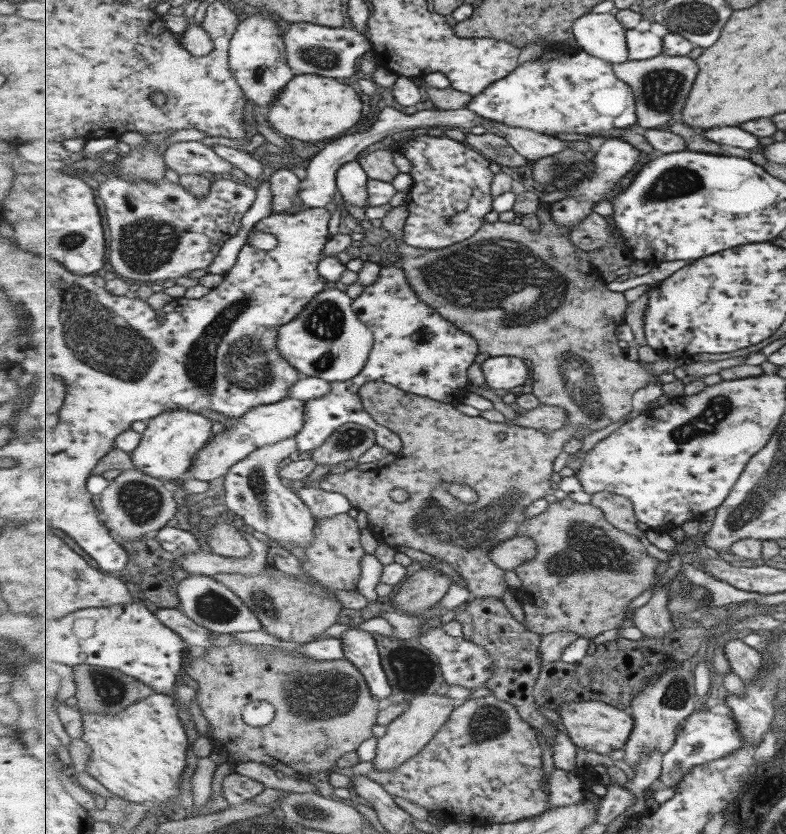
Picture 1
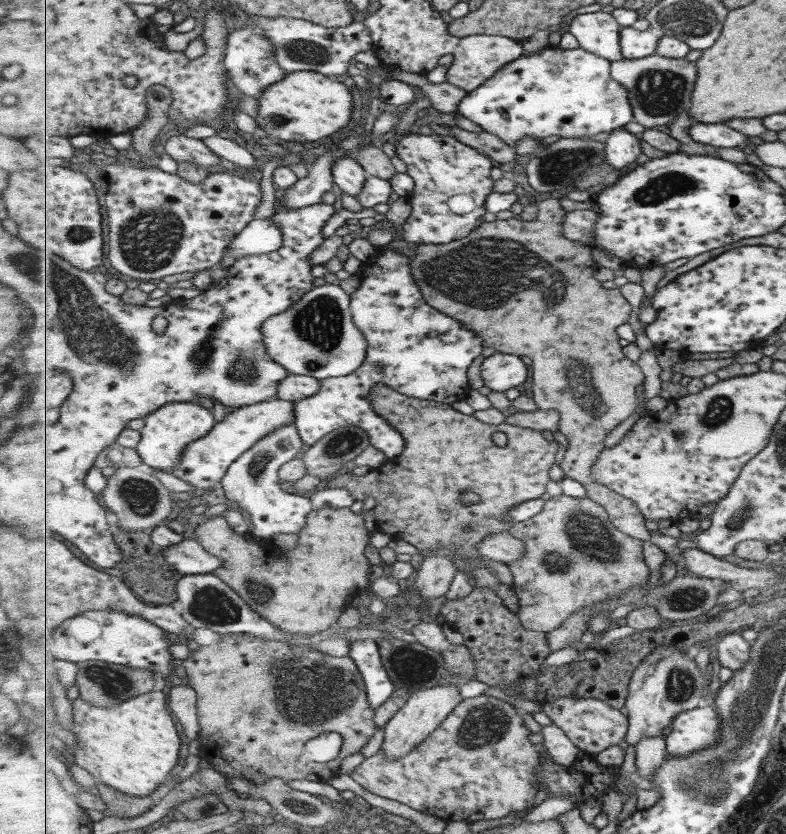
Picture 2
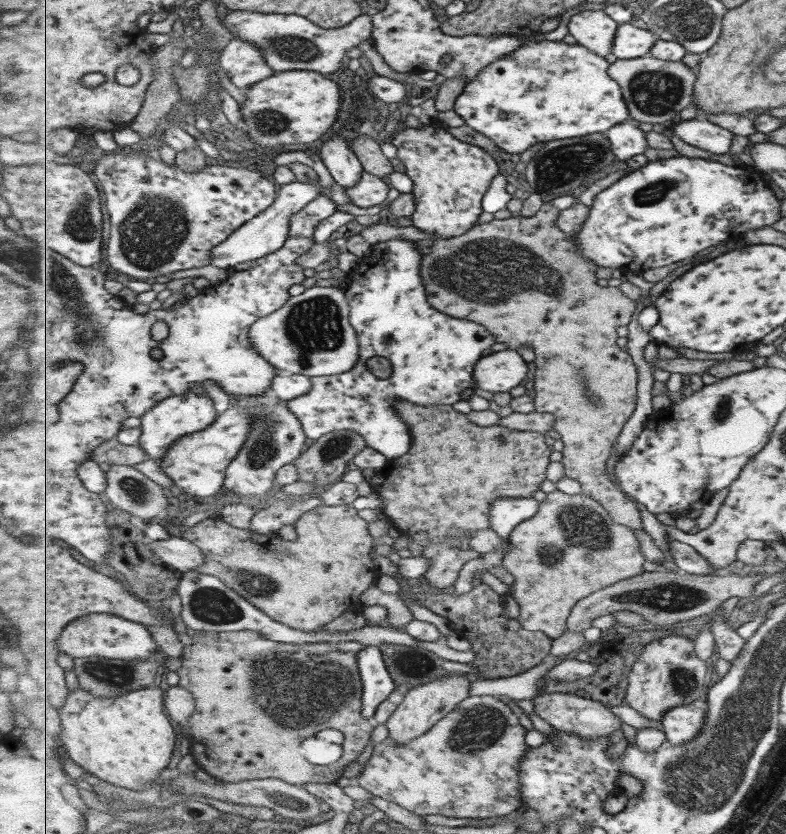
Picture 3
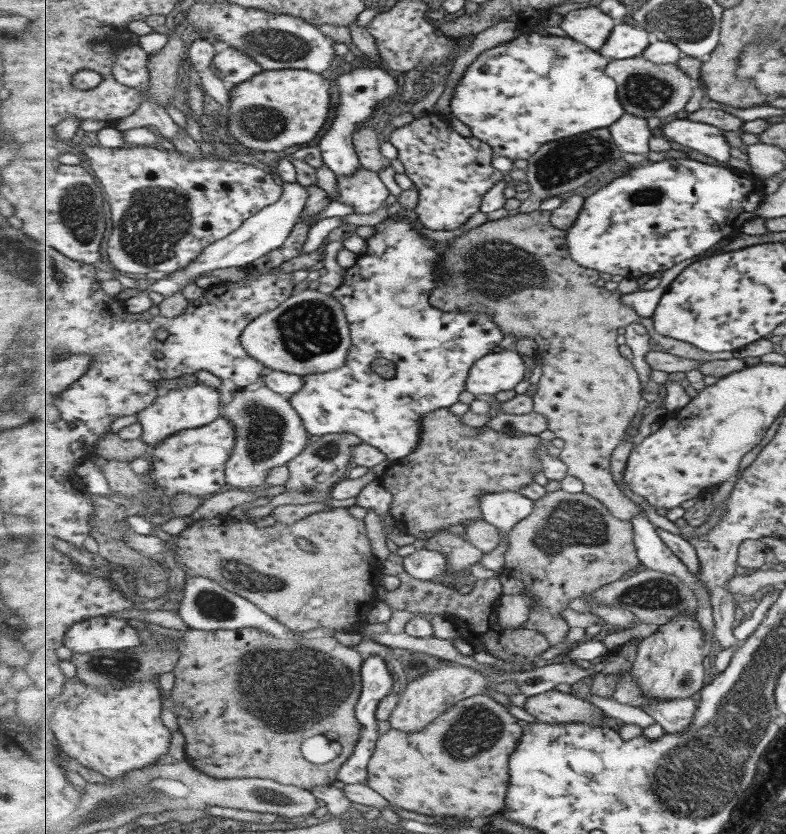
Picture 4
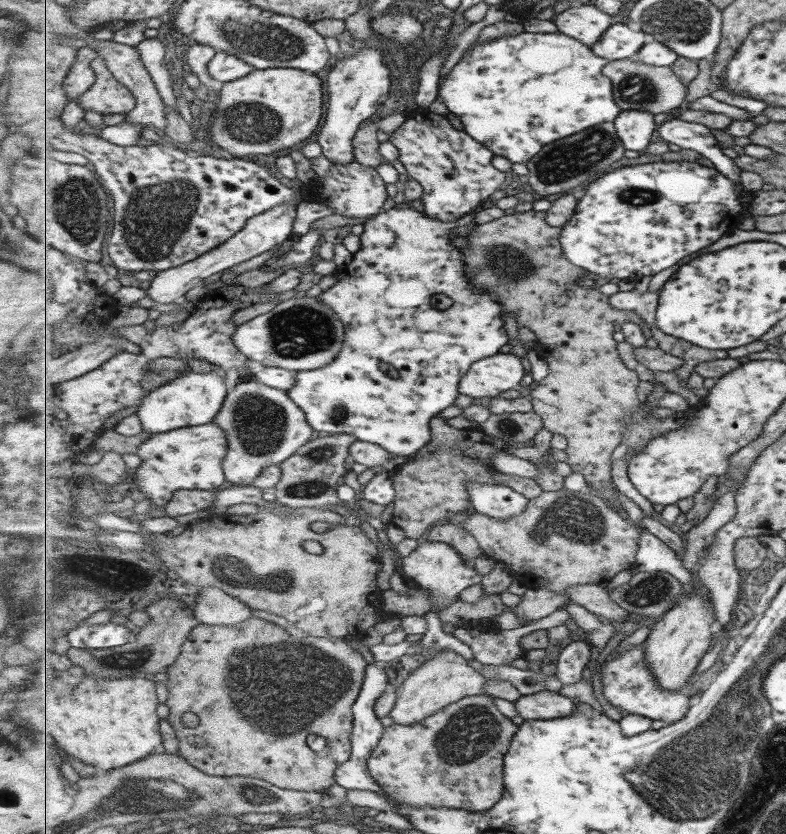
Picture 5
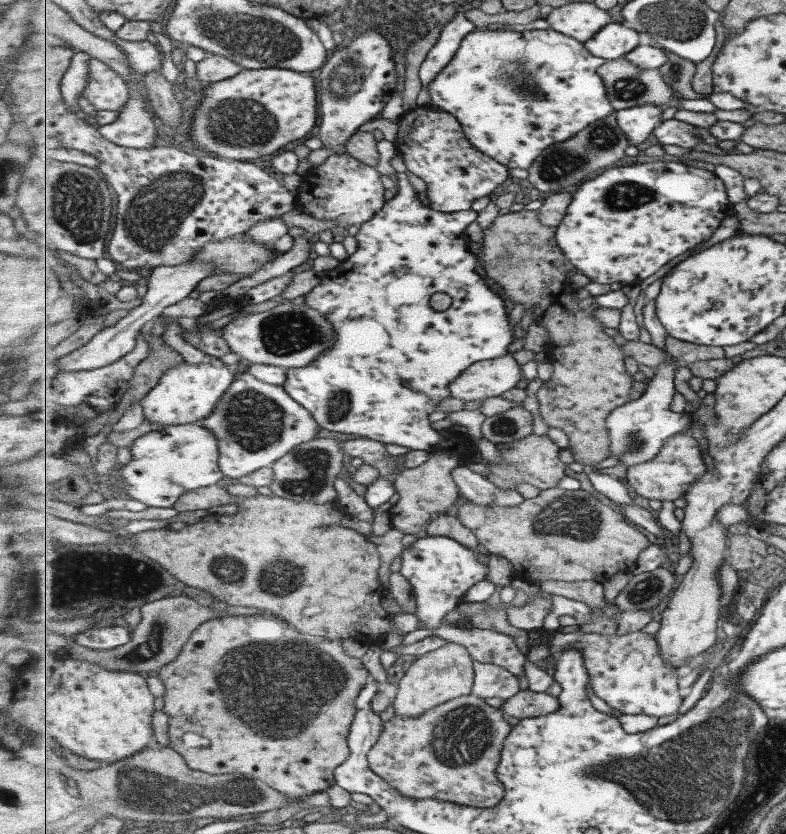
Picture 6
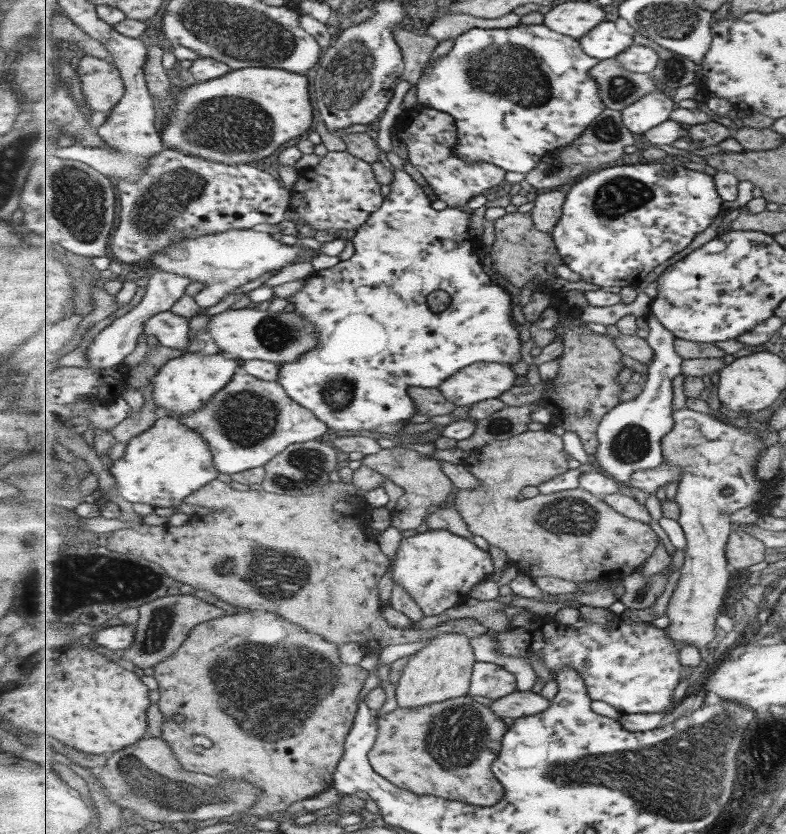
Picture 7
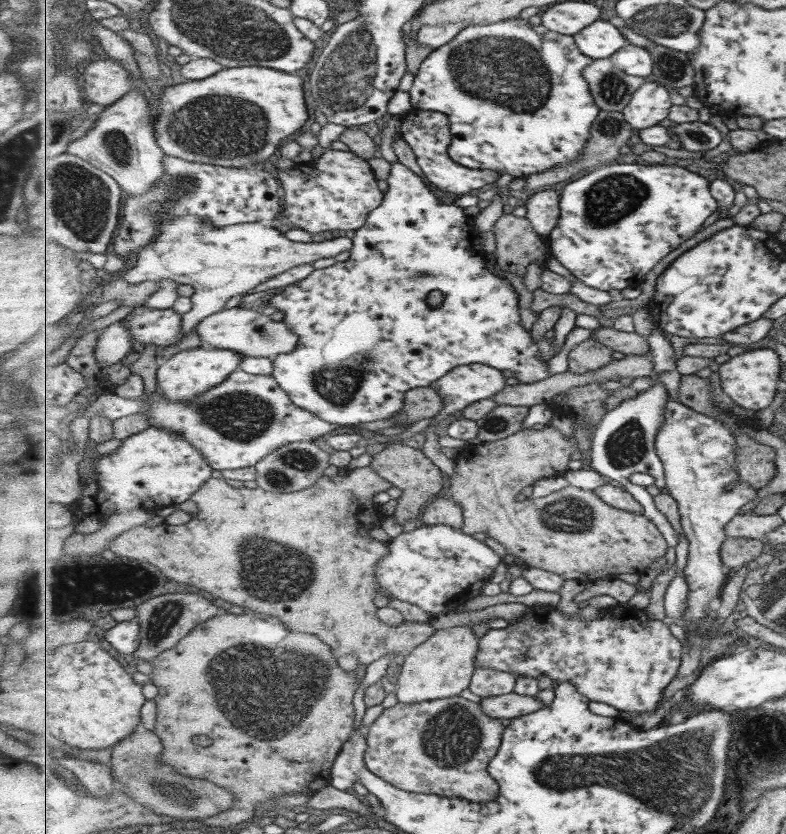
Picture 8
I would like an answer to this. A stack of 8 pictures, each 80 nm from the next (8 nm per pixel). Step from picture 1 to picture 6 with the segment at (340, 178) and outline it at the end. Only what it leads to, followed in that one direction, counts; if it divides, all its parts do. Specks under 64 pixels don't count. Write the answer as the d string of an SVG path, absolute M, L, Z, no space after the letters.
M364 30L347 47L334 48L320 72L319 78L315 78L320 108L319 139L330 155L347 153L346 146L359 126L377 118L396 94L399 78L393 48L381 32Z

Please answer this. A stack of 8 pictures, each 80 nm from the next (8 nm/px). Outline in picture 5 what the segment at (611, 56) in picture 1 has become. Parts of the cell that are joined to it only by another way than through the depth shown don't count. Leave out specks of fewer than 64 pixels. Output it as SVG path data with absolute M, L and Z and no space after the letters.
M573 4L556 17L552 17L552 20L563 34L571 35L589 46L598 43L610 26L619 22L611 14L591 4L585 6Z

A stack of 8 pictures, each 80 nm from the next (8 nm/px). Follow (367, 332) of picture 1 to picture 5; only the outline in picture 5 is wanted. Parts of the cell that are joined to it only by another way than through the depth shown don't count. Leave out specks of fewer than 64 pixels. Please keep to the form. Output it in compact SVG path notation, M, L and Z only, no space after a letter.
M301 296L291 298L277 304L267 313L260 314L238 326L234 334L235 344L239 350L251 360L257 360L265 367L286 368L290 371L306 371L327 366L338 357L346 337L346 327L337 313L326 302L321 302L318 296Z

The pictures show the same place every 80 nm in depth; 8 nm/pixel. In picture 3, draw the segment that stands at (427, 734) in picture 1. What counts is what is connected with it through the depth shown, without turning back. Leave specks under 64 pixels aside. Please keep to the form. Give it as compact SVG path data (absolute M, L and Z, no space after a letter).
M451 673L437 680L412 688L402 704L389 717L386 724L389 730L389 737L396 745L404 745L413 739L422 737L429 729L432 729L442 718L445 718L451 711L469 698L472 682L469 676L460 673Z

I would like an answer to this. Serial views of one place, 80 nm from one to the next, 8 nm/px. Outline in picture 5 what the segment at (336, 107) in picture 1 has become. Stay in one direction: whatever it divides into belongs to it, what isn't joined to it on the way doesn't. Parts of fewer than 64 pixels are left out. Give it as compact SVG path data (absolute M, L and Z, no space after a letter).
M255 69L245 78L239 78L235 82L227 82L221 85L218 93L216 109L211 115L212 119L208 132L213 145L219 146L230 154L245 159L247 154L273 154L285 148L291 148L303 140L309 140L317 128L317 124L324 120L323 93L325 86L315 73L301 69Z

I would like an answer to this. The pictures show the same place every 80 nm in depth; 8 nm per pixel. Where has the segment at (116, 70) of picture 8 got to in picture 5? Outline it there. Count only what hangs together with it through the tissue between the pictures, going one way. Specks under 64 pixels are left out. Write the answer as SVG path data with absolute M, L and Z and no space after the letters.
M98 56L93 60L92 67L97 82L78 98L84 110L93 110L101 115L131 112L136 107L136 96L115 79L106 60Z

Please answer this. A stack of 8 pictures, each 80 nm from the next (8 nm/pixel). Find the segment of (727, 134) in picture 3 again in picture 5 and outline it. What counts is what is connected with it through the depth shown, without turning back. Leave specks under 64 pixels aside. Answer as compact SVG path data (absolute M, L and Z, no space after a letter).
M676 118L663 122L658 128L658 134L662 140L676 144L680 148L689 148L701 153L727 178L740 184L742 168L733 162L733 158L725 156L724 148L719 146L717 138L708 126Z

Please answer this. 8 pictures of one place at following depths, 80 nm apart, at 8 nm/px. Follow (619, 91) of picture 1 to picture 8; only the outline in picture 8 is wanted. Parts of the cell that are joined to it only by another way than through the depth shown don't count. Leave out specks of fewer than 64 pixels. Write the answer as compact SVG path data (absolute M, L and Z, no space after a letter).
M515 19L485 25L469 25L451 42L435 49L422 62L419 74L416 76L413 89L410 92L410 100L415 109L441 112L450 118L450 127L454 135L454 140L450 144L450 157L455 159L455 162L473 169L495 170L502 175L509 174L525 180L532 174L539 174L556 166L566 166L566 164L578 160L584 150L588 153L586 146L592 135L592 126L602 111L591 94L589 83L583 77L583 69L593 61L594 58L583 54L574 37L549 30L542 24L533 26L528 20Z

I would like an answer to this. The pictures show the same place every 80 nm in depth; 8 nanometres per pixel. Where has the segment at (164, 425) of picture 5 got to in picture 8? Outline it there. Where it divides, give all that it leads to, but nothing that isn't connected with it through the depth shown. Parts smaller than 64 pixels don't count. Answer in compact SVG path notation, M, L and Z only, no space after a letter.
M195 348L178 352L174 357L161 362L158 370L158 386L166 397L180 403L190 403L201 393L227 382L228 378L239 369L243 356L229 349Z

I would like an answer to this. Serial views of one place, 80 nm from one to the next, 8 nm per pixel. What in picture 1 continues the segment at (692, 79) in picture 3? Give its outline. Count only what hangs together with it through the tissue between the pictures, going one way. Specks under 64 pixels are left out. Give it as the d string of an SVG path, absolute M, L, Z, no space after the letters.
M661 54L647 60L631 60L614 65L615 75L627 82L635 95L638 124L644 129L653 129L667 124L669 120L681 120L681 112L699 75L696 59L687 56Z

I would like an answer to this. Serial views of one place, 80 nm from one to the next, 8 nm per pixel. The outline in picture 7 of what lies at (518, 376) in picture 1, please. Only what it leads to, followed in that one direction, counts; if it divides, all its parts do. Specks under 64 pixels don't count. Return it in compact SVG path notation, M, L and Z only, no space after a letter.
M481 362L462 368L452 377L447 377L440 386L440 390L446 395L447 400L456 406L470 406L490 398L500 398L503 392L511 390L515 386L517 374L511 370L511 364L499 364L498 362Z

